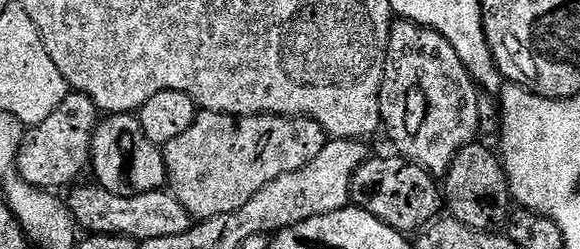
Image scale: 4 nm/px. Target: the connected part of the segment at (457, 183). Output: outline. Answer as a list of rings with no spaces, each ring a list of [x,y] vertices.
[[[471,141],[465,147],[458,150],[457,157],[450,163],[450,169],[444,176],[444,207],[446,207],[451,216],[457,219],[466,227],[471,227],[474,231],[483,233],[493,232],[493,227],[501,228],[507,222],[508,216],[511,214],[512,196],[510,188],[506,182],[506,171],[502,168],[501,158],[497,154],[494,155],[486,147],[481,147],[478,141]]]

